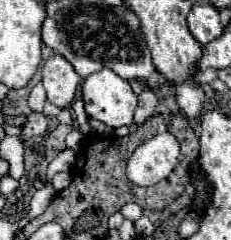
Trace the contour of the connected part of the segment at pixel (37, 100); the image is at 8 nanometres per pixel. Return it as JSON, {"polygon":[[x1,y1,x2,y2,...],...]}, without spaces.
{"polygon":[[37,83,37,85,33,87,31,95,29,95,29,107,31,107,33,111,43,111,43,105,45,105,45,101,47,101,45,89,43,89,43,85,41,85,41,83]]}

